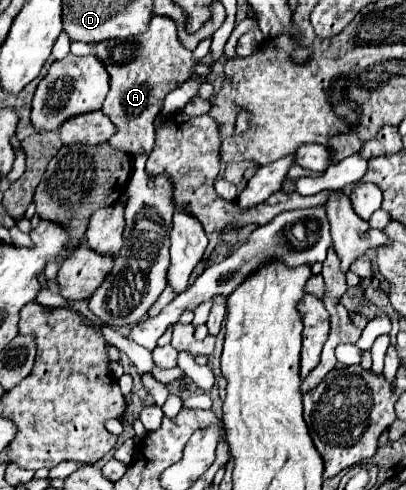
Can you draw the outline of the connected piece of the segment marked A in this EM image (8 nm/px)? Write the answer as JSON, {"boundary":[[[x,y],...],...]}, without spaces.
{"boundary":[[[153,16],[149,30],[131,38],[111,38],[95,46],[95,54],[105,62],[111,76],[111,90],[103,104],[103,112],[111,118],[117,132],[107,140],[113,148],[131,154],[149,154],[155,144],[153,122],[163,110],[165,96],[187,82],[197,64],[209,64],[213,54],[209,52],[201,60],[193,60],[193,52],[187,50],[177,38],[177,26],[171,18]]]}

